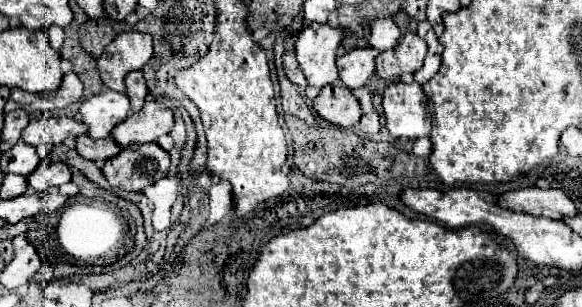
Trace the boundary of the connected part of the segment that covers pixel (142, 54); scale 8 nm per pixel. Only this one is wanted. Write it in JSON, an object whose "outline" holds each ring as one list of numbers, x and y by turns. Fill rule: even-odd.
{"outline":[[122,32,118,34,98,58,98,70,102,82,124,92,124,78,132,70,140,70,152,58,152,36,146,32]]}

